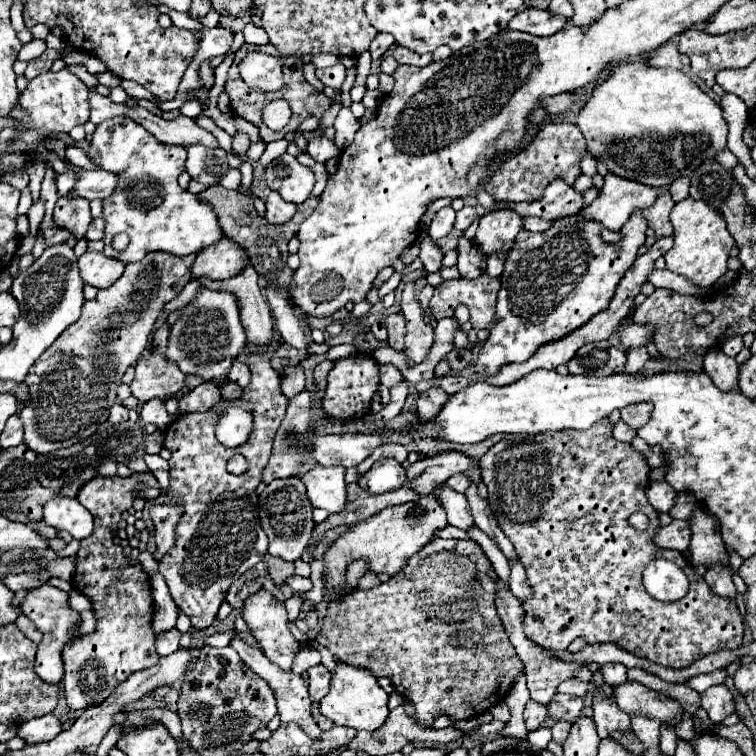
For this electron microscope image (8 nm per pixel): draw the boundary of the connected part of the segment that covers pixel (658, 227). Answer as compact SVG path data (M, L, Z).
M664 191L658 201L652 205L650 211L642 211L642 217L648 221L648 227L656 233L656 237L668 237L674 233L670 223L670 211L674 207L674 201L668 191Z

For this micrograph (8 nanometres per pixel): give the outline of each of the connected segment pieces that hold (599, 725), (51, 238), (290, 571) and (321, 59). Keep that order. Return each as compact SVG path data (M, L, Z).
M596 689L594 691L594 723L596 723L596 729L598 729L598 737L600 739L606 739L612 731L626 731L632 735L632 729L630 729L630 715L620 711L620 707L616 707L616 701L610 697L610 699L600 699L600 693L602 689Z
M46 211L44 221L40 223L40 235L44 237L44 247L54 247L54 245L72 241L72 235L68 235L68 231L60 231L54 227L52 211Z
M270 557L268 573L270 573L274 585L276 585L276 587L282 587L282 583L286 583L286 579L294 575L294 565L292 565L292 563L284 563L282 559L272 559L272 557Z
M332 53L312 55L312 63L314 63L316 67L330 67L330 65L334 65L336 61L340 61L340 57L336 57L336 55L332 55Z

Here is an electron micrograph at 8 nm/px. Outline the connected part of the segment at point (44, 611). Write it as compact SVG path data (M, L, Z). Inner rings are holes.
M44 583L38 589L30 589L28 595L24 597L22 605L20 605L22 613L34 621L34 625L42 631L42 641L38 645L38 653L36 653L36 663L34 663L34 671L46 681L46 683L60 683L62 675L64 675L64 665L62 665L62 647L74 637L72 629L78 623L78 613L74 613L68 607L68 593Z

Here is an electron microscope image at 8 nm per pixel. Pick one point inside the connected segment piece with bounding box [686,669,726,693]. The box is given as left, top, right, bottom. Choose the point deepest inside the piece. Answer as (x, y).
(702, 682)

